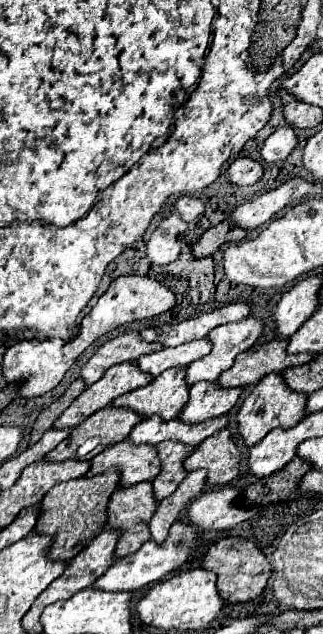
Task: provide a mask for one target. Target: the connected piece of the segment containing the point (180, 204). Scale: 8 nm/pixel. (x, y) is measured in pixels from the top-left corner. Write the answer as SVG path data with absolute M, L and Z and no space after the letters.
M182 195L180 199L176 199L174 207L186 223L192 221L194 217L198 217L204 211L204 203L198 197L190 197L190 195Z

